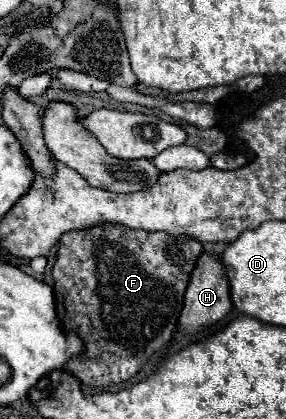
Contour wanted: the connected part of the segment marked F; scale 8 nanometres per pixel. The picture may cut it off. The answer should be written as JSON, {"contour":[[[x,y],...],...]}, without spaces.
{"contour":[[[99,224],[99,226],[91,226],[91,228],[85,228],[85,230],[73,230],[73,232],[67,232],[61,236],[61,242],[59,242],[59,252],[57,252],[57,262],[51,270],[53,274],[53,280],[55,280],[55,304],[57,304],[57,316],[61,320],[61,328],[65,332],[75,332],[81,340],[83,340],[83,346],[85,350],[77,356],[71,356],[71,360],[67,360],[65,364],[65,370],[71,372],[73,376],[77,376],[83,384],[87,386],[93,386],[93,388],[117,388],[121,386],[123,382],[131,380],[139,368],[149,360],[149,356],[153,352],[159,352],[173,336],[175,332],[175,326],[177,326],[177,318],[181,314],[181,308],[183,308],[183,294],[185,294],[185,288],[189,284],[189,274],[193,272],[195,268],[195,260],[199,258],[203,246],[201,242],[189,238],[189,236],[171,236],[167,232],[147,232],[147,230],[131,230],[123,224]]]}

